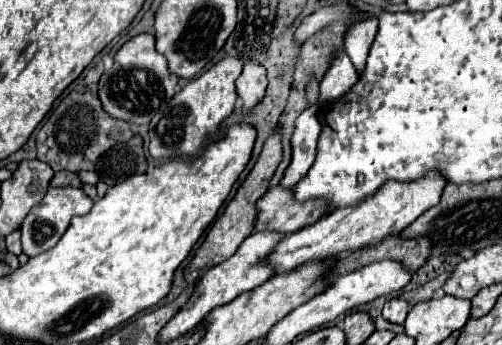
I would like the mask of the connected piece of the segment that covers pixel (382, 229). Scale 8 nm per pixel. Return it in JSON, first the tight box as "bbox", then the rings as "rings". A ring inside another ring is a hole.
{"bbox":[268,170,446,272],"rings":[[[428,170],[422,178],[412,182],[386,182],[376,190],[376,194],[364,198],[356,206],[338,208],[322,216],[318,222],[288,234],[274,250],[272,256],[268,256],[268,264],[276,272],[294,270],[296,266],[310,262],[310,260],[324,260],[332,256],[340,256],[350,250],[360,250],[364,246],[372,246],[380,240],[384,240],[388,234],[400,234],[406,226],[410,226],[422,212],[436,206],[440,202],[442,190],[446,186],[444,174],[438,174],[438,170]]]}

